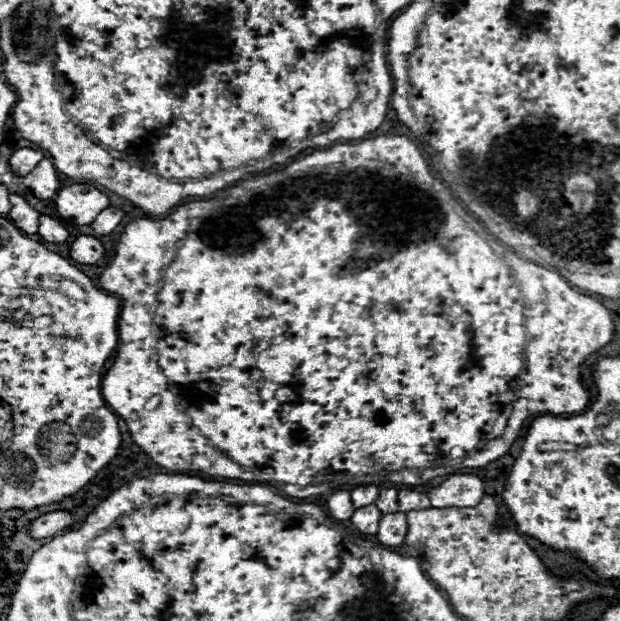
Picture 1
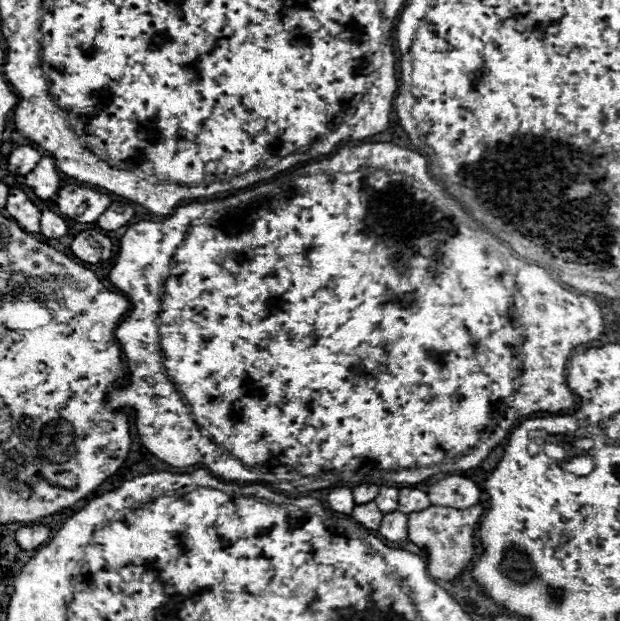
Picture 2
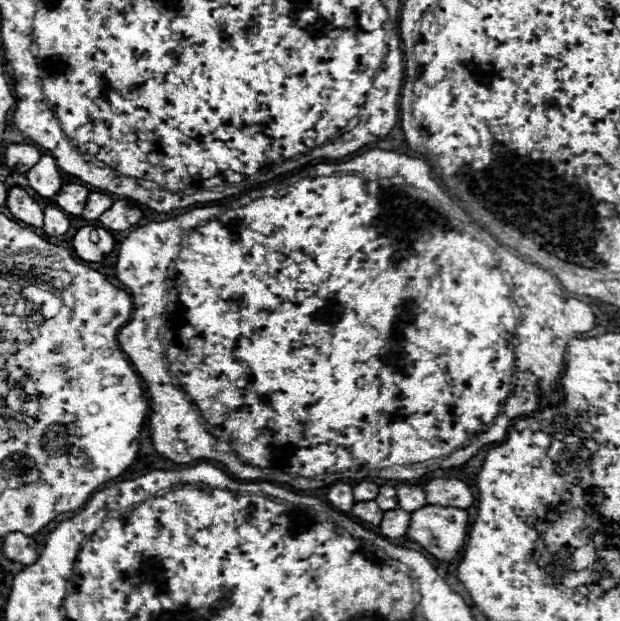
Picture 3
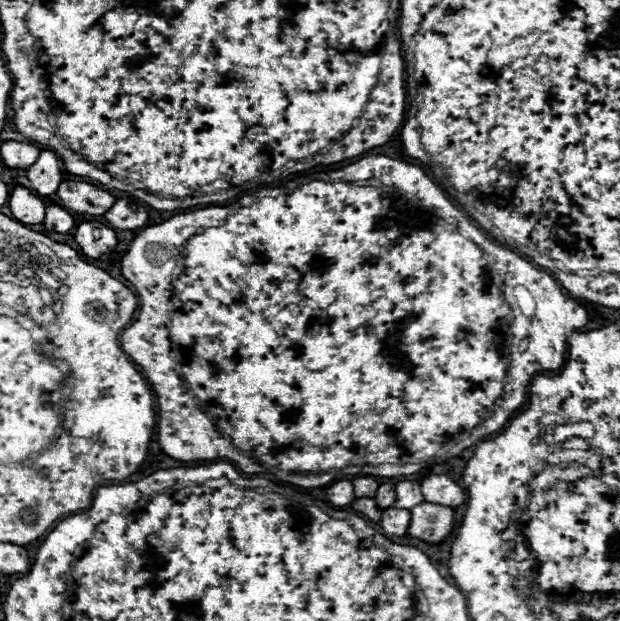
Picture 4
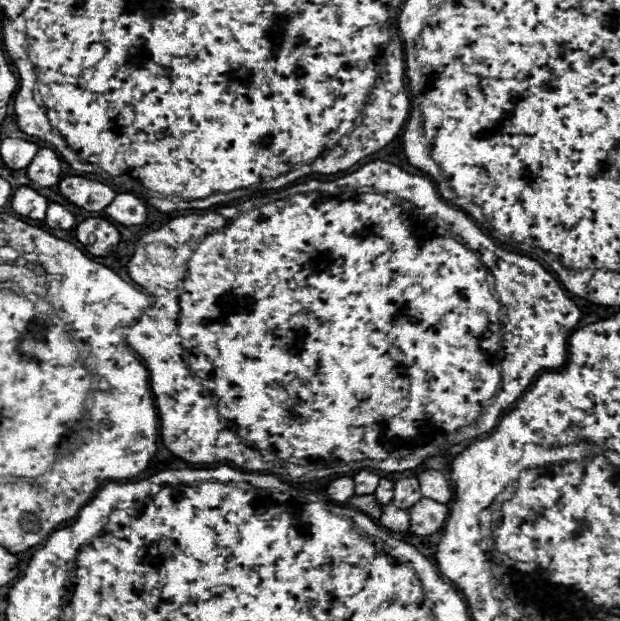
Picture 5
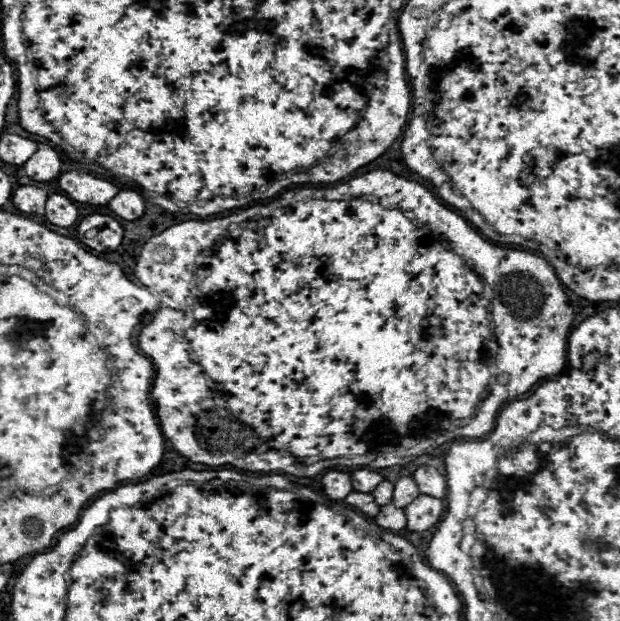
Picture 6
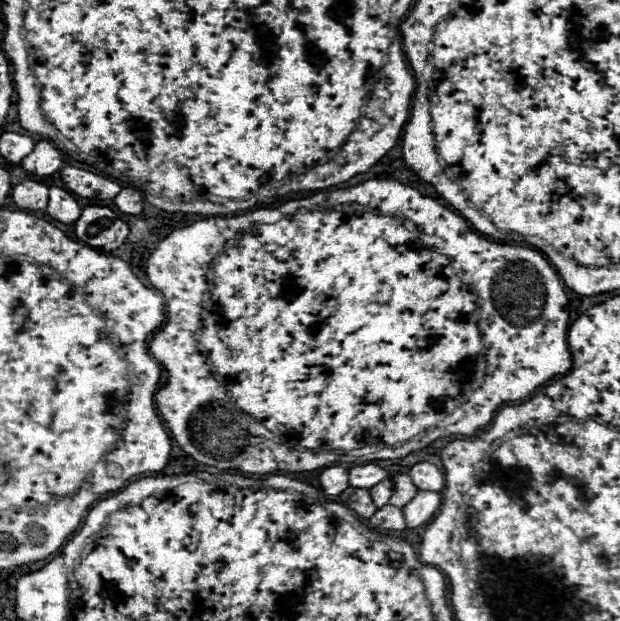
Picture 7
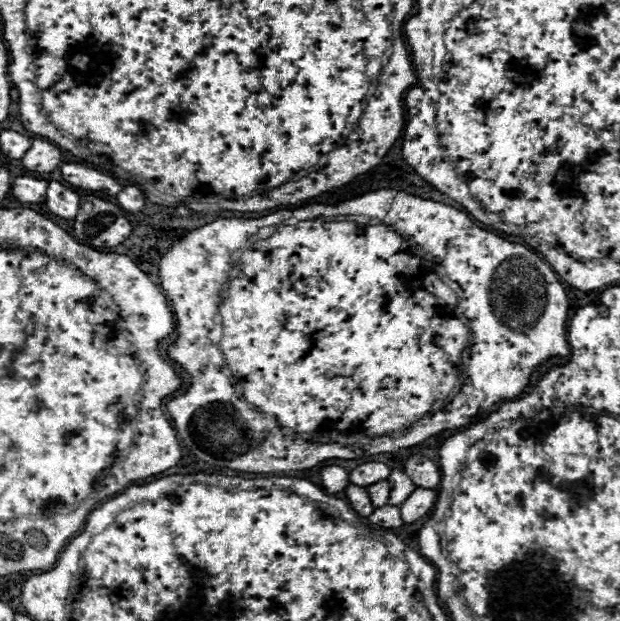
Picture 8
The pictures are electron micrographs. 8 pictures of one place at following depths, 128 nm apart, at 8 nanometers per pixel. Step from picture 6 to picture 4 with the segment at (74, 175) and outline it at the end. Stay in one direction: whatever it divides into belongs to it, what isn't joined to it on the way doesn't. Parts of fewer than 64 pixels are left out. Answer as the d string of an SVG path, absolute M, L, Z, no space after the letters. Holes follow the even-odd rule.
M74 180L62 182L56 194L62 200L64 208L92 216L102 216L116 202L116 198L108 190L100 190L94 184Z

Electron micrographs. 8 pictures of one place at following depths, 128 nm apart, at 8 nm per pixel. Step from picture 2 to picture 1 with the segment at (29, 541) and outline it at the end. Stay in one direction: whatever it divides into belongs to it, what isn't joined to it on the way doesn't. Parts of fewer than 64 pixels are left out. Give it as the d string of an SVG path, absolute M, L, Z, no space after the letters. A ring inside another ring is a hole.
M50 512L40 518L36 518L30 526L30 536L32 538L48 538L54 536L56 532L68 528L72 524L72 516L68 512Z

